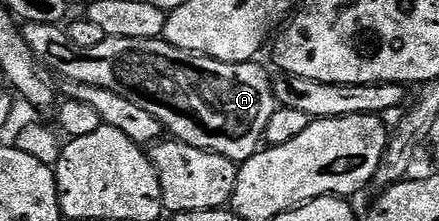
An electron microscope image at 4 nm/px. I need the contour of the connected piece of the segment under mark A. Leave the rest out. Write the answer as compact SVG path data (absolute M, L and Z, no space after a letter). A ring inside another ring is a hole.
M26 24L23 36L34 58L44 68L46 65L50 74L58 73L59 76L66 77L66 82L75 85L94 85L107 91L115 91L115 95L123 95L123 99L131 99L131 103L136 103L143 107L143 111L155 115L162 127L173 132L170 134L176 140L191 147L218 153L238 163L251 159L262 148L268 123L279 108L273 98L270 74L265 74L264 67L253 61L216 61L210 57L202 57L199 53L188 53L179 47L171 47L163 39L144 41L107 37L103 43L99 43L99 47L84 49L71 43L68 32L61 25Z

